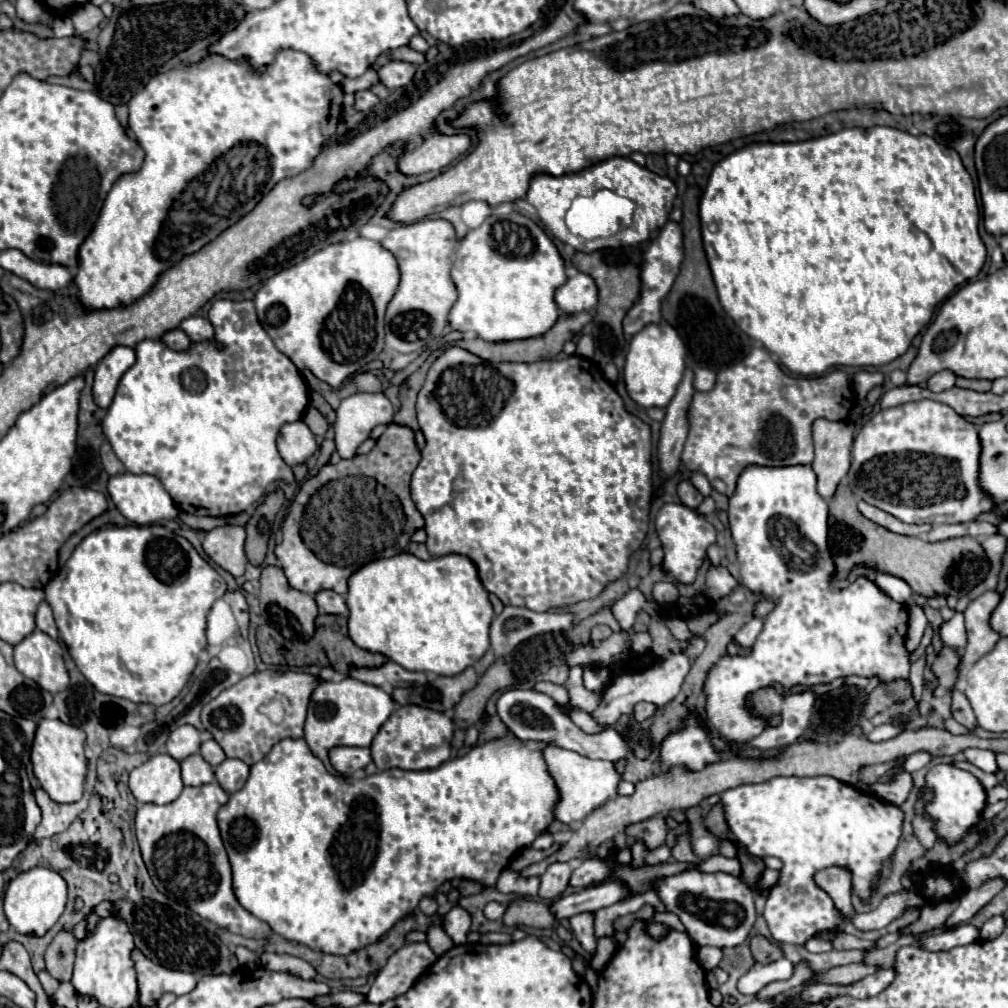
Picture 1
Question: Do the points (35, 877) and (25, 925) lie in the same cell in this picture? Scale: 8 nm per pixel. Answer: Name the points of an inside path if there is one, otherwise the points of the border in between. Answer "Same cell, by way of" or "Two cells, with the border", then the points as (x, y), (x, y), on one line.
Same cell, by way of (40, 885)

